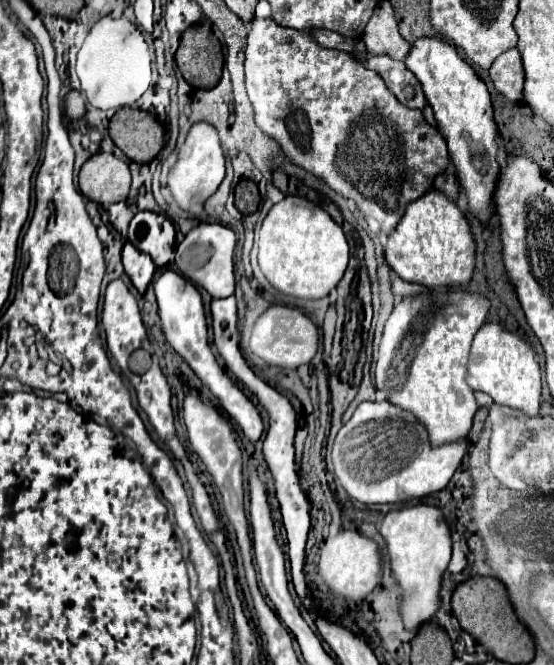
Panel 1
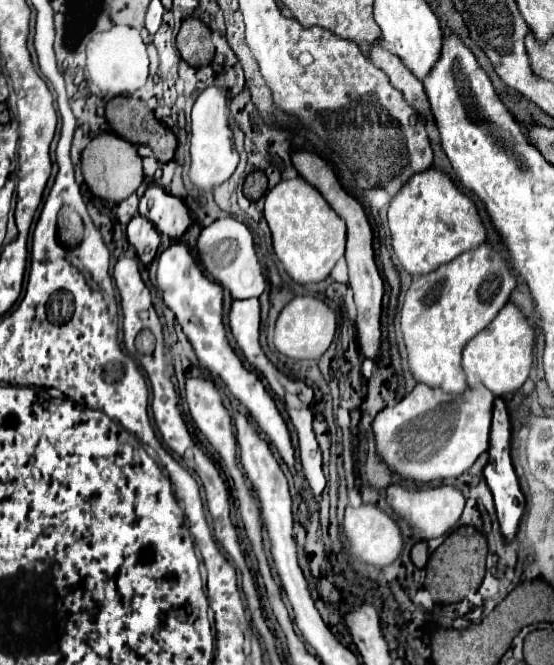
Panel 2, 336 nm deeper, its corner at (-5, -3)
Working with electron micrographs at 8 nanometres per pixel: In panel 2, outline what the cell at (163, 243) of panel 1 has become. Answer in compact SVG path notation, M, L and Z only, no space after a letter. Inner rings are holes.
M153 184L139 200L139 214L151 220L157 230L173 240L179 240L191 224L189 210L181 198L167 194L161 186Z

